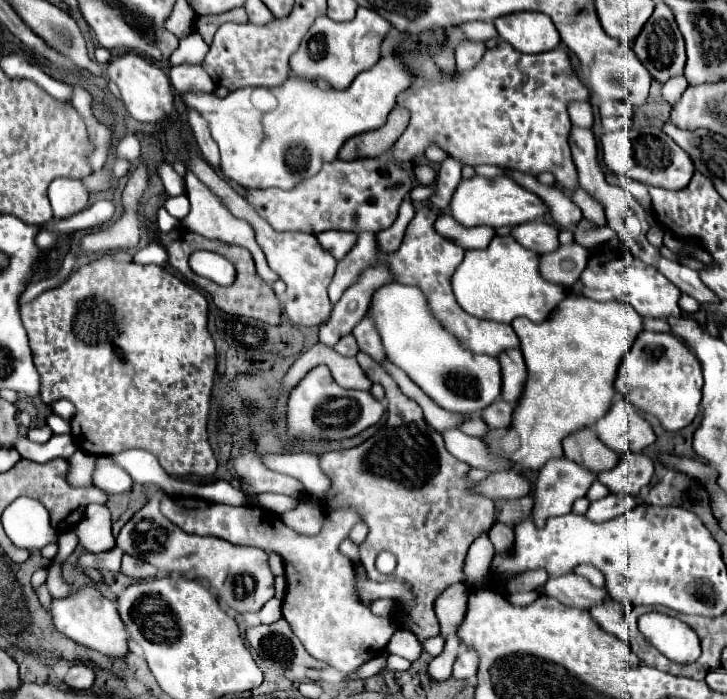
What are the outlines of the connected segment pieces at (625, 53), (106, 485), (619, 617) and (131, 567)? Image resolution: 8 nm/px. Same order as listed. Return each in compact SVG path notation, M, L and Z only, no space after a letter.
M619 47L613 53L601 53L595 57L595 63L589 69L585 69L585 85L591 89L591 93L599 95L601 99L625 101L631 107L647 103L651 81L653 77L649 77L649 71L645 71L645 65L629 47Z
M97 457L95 471L93 471L93 483L107 493L125 493L131 489L133 479L111 457Z
M607 597L601 605L591 607L589 609L591 617L611 635L617 635L621 639L627 639L629 635L629 627L625 621L625 613L623 613L623 603L617 605L617 601L613 601L611 597Z
M127 553L123 555L121 571L129 577L135 577L135 579L149 579L149 577L155 577L159 573L159 569L155 565L147 565L145 561L139 561L137 557L127 555Z

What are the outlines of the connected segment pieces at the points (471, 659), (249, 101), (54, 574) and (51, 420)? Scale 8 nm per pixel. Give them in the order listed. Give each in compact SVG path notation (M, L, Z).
M461 649L455 665L453 665L453 677L457 679L473 679L477 677L477 665L479 665L479 655L475 649Z
M395 55L379 59L367 71L361 71L347 89L321 89L315 81L305 81L301 77L291 75L279 87L245 87L235 89L227 97L217 97L215 93L183 93L183 103L197 111L207 123L211 137L219 145L221 151L221 171L241 187L265 189L265 187L281 187L291 189L301 179L313 177L323 161L337 159L341 145L359 133L379 129L385 125L387 115L397 105L397 95L411 85L409 67Z
M59 565L49 567L47 585L49 585L49 591L53 597L67 597L71 593L71 585L61 579L61 567Z
M50 415L47 418L47 425L53 429L53 433L69 433L69 431L71 431L69 421L61 419L59 415Z

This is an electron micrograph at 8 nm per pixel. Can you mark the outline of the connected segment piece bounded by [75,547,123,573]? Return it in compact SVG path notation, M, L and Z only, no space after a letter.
M117 547L109 549L109 553L87 553L77 561L75 567L79 571L83 571L85 567L93 567L93 569L107 569L107 571L117 573L119 565L121 565L121 555L123 553Z

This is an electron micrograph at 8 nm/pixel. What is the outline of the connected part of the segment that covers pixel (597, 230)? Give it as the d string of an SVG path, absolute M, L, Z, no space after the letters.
M603 225L603 227L593 227L593 229L575 229L573 233L575 233L575 241L577 241L579 245L585 245L587 249L599 247L599 245L611 241L611 239L617 235L617 233L613 233L613 229L609 229L607 225Z

